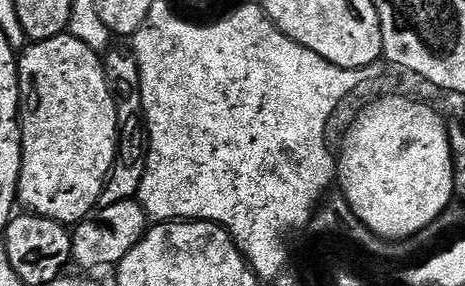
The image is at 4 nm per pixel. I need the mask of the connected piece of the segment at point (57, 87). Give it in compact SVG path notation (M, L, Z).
M72 35L29 43L18 56L22 170L16 194L29 213L57 220L65 226L75 226L93 215L112 172L116 146L122 139L120 110L108 82L105 61L100 61L99 54L86 41Z

